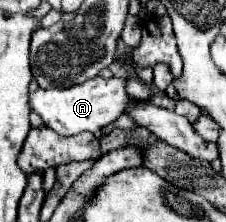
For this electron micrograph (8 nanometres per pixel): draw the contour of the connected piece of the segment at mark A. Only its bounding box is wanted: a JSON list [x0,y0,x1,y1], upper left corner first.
[29,78,133,136]

